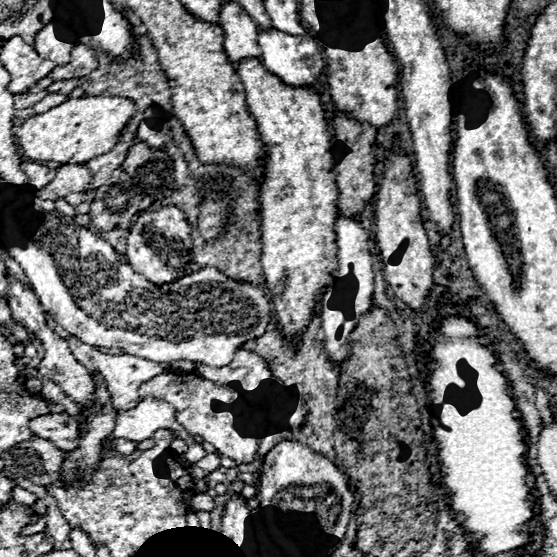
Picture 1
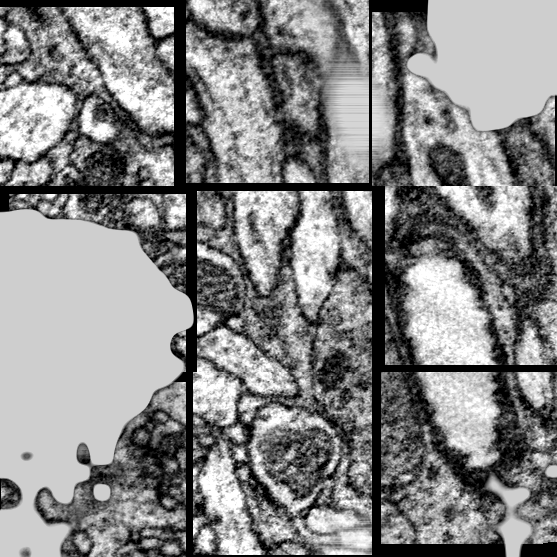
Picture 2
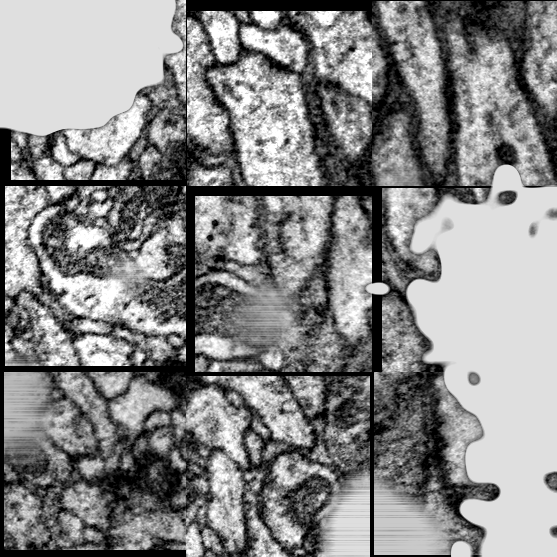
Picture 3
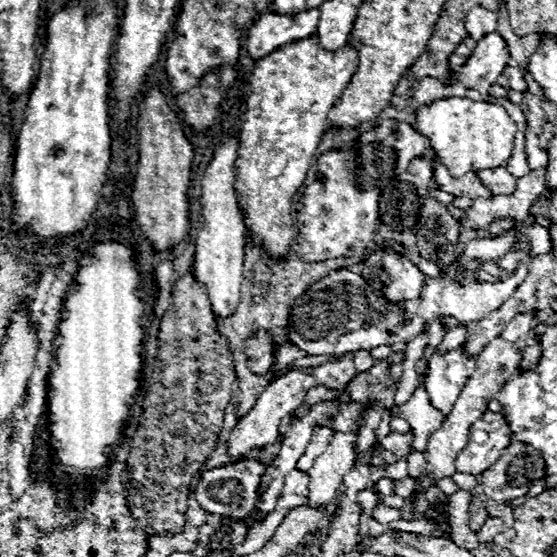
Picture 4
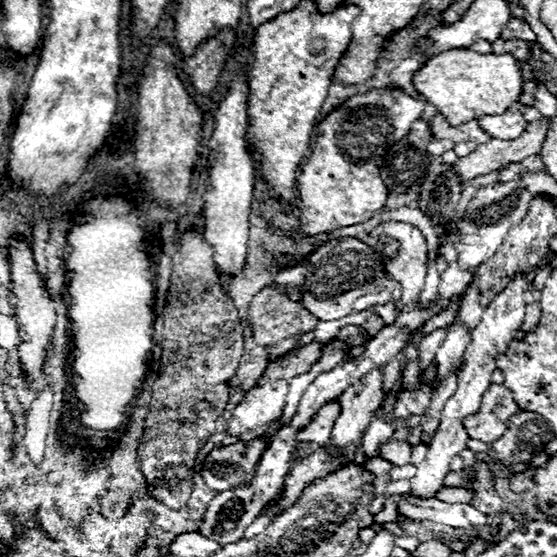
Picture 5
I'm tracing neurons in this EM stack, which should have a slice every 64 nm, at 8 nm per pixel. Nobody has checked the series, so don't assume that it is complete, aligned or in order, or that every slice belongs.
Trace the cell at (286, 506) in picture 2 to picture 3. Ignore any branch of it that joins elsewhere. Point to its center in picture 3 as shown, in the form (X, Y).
(297, 495)

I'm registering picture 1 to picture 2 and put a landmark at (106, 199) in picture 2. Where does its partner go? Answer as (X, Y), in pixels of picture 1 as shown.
(131, 208)

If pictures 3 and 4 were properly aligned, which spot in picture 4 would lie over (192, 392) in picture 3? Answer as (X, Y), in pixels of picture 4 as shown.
(360, 393)

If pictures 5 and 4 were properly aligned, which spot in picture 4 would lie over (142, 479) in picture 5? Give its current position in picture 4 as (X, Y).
(130, 496)

